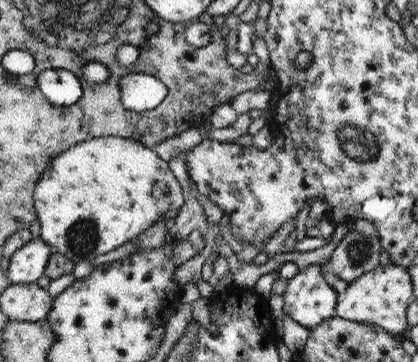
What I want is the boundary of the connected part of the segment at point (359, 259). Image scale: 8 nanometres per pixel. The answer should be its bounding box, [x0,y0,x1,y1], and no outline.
[320,229,381,283]

